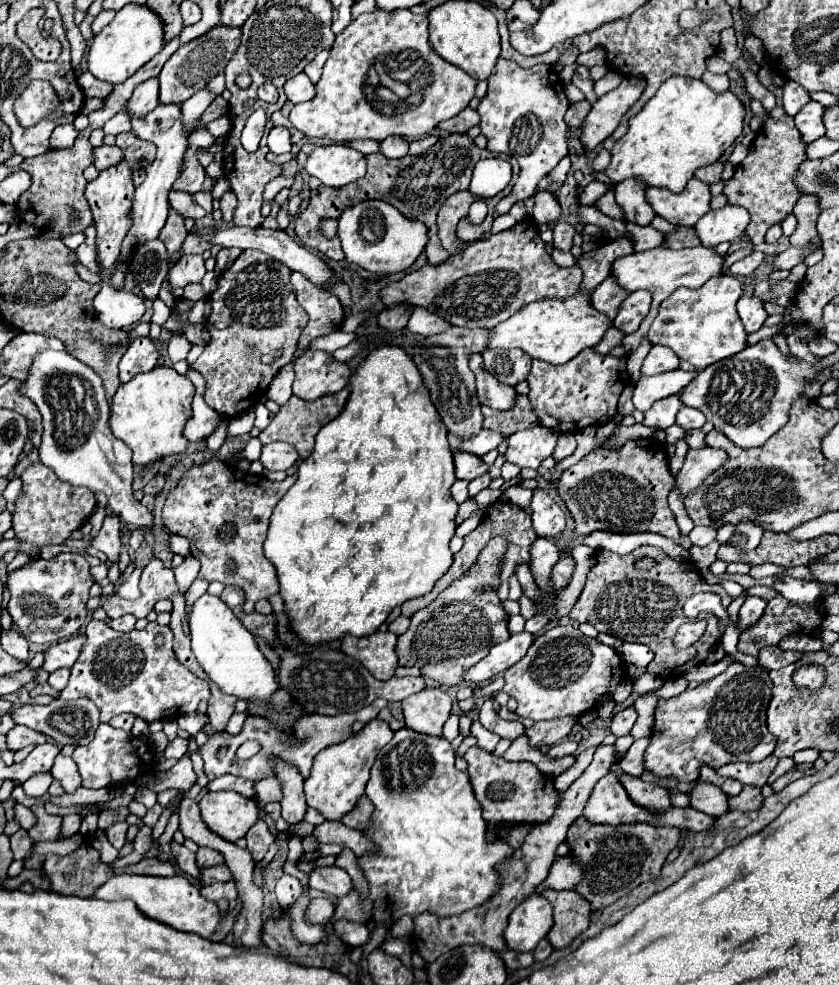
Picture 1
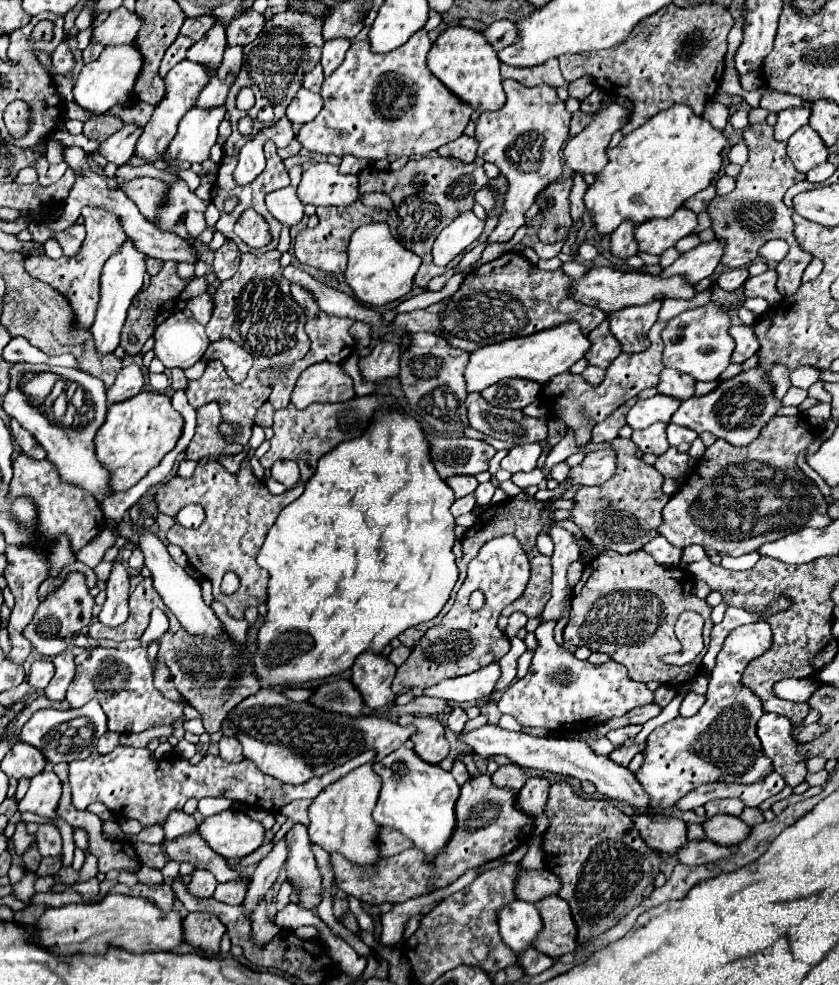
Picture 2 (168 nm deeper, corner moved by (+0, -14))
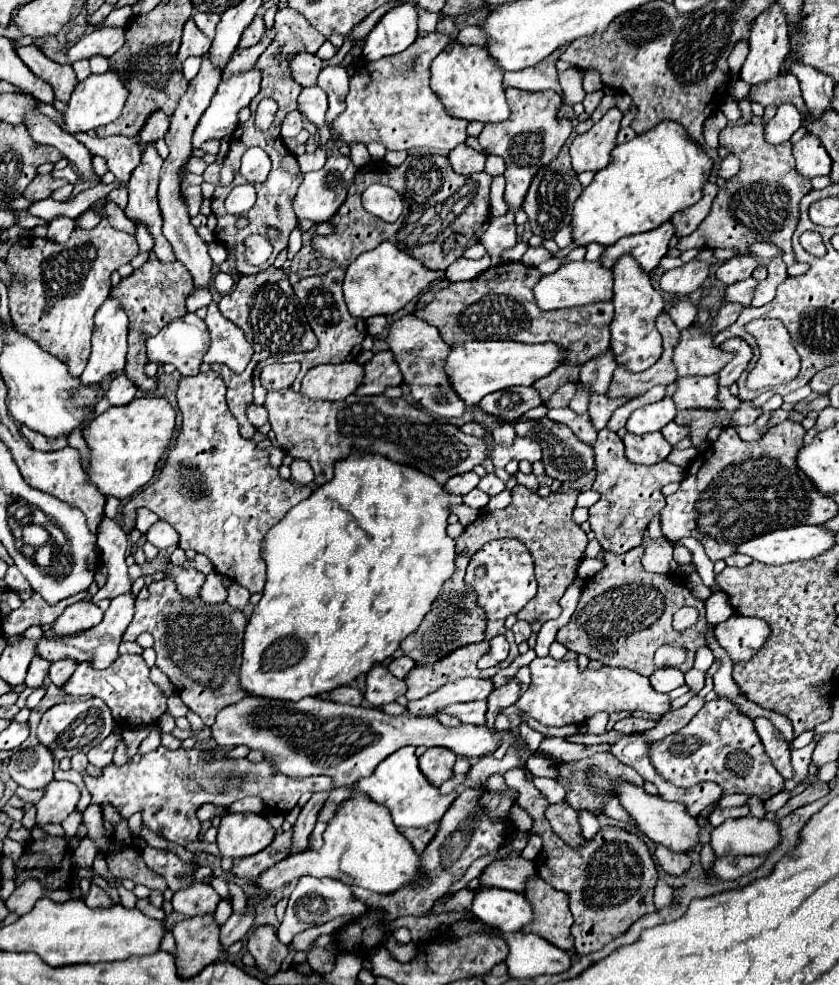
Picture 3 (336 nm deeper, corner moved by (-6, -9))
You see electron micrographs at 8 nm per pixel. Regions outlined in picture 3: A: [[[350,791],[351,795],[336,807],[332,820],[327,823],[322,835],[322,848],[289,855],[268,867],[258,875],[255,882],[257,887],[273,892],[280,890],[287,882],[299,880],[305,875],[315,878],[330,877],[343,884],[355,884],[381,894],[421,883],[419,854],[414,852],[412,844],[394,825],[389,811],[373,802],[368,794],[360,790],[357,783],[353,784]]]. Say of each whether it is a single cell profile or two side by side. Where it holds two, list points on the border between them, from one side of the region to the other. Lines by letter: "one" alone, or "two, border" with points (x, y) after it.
A: one

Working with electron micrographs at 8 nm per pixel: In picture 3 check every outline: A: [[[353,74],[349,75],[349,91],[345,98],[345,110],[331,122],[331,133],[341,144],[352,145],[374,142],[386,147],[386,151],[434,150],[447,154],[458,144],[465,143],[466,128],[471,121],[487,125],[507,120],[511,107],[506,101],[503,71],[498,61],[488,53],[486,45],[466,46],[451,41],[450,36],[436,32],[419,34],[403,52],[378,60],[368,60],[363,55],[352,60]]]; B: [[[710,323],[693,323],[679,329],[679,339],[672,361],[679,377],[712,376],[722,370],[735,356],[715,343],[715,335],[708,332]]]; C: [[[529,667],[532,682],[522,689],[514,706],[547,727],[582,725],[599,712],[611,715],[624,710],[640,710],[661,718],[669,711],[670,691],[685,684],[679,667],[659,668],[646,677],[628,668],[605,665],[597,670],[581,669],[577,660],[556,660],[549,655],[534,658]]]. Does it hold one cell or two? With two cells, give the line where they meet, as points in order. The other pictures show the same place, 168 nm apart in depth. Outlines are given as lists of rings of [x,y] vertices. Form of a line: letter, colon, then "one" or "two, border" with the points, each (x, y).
A: two, border (451, 42), (430, 62), (428, 83), (445, 109), (451, 115), (461, 117), (468, 123)
B: one
C: two, border (649, 677), (649, 683), (657, 691), (668, 694)

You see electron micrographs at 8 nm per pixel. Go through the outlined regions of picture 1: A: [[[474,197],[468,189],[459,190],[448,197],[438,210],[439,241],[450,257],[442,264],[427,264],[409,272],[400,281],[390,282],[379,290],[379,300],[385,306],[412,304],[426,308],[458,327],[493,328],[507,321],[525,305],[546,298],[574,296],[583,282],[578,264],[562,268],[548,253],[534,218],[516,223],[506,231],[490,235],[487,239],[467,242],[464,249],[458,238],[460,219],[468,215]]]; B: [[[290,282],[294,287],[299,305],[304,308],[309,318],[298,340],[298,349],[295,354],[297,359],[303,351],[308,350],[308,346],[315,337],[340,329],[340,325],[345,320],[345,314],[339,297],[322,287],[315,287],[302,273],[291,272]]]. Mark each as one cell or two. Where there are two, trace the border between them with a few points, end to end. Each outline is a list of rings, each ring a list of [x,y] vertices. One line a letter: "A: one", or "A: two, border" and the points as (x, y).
A: one
B: one

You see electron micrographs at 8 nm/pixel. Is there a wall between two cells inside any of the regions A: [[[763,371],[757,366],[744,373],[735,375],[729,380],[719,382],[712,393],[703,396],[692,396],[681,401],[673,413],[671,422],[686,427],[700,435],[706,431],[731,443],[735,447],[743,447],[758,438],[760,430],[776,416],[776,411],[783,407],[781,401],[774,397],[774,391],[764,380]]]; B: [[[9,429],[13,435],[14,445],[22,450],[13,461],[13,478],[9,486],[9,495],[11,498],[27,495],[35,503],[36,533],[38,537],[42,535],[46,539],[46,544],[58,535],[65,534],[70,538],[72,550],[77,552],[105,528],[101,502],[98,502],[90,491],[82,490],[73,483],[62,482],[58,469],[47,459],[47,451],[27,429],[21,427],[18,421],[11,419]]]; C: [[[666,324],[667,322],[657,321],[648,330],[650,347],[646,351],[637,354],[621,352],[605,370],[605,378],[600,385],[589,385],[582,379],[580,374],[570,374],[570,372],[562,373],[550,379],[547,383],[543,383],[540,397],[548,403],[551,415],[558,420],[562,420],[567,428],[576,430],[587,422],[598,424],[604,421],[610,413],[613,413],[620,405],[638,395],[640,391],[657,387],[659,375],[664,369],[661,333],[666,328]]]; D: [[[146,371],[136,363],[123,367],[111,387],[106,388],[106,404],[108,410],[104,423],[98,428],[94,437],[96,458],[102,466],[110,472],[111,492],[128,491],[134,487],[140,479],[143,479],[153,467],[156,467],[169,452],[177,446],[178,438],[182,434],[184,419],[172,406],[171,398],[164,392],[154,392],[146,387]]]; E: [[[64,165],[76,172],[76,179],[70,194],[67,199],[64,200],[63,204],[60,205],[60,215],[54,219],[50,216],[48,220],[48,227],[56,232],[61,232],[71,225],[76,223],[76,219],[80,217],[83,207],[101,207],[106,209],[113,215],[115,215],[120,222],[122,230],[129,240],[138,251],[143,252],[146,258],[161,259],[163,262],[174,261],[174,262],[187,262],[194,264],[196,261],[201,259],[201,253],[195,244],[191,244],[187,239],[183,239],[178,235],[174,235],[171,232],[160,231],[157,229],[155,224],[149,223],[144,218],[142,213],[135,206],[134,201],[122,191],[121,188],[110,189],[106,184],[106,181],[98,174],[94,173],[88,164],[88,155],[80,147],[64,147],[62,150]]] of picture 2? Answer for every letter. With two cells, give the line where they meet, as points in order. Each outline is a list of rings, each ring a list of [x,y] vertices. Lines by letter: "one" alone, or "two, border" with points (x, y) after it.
A: one
B: two, border (21, 452), (37, 459), (46, 458)
C: one
D: two, border (145, 388), (129, 398), (108, 406)
E: one

